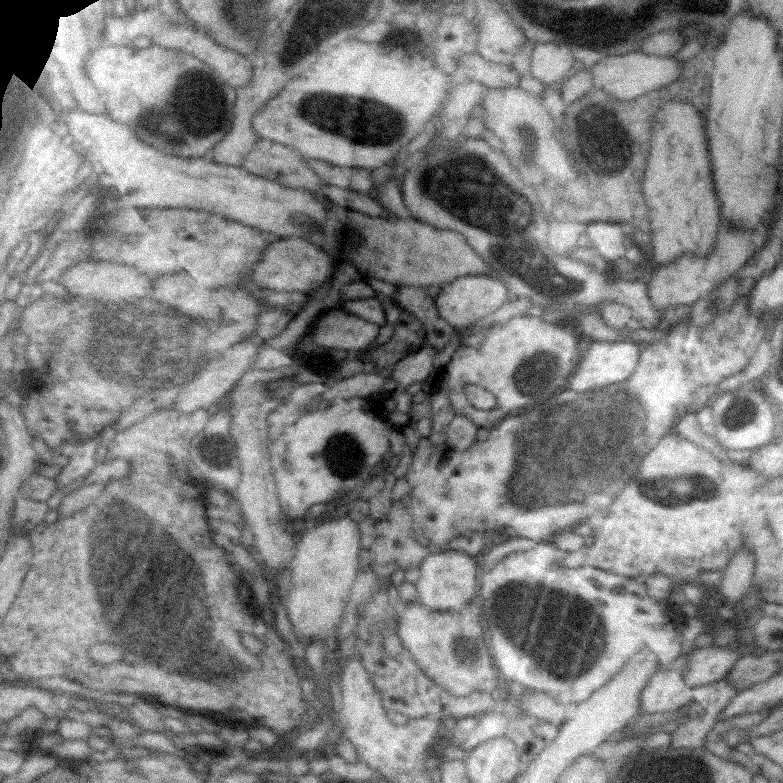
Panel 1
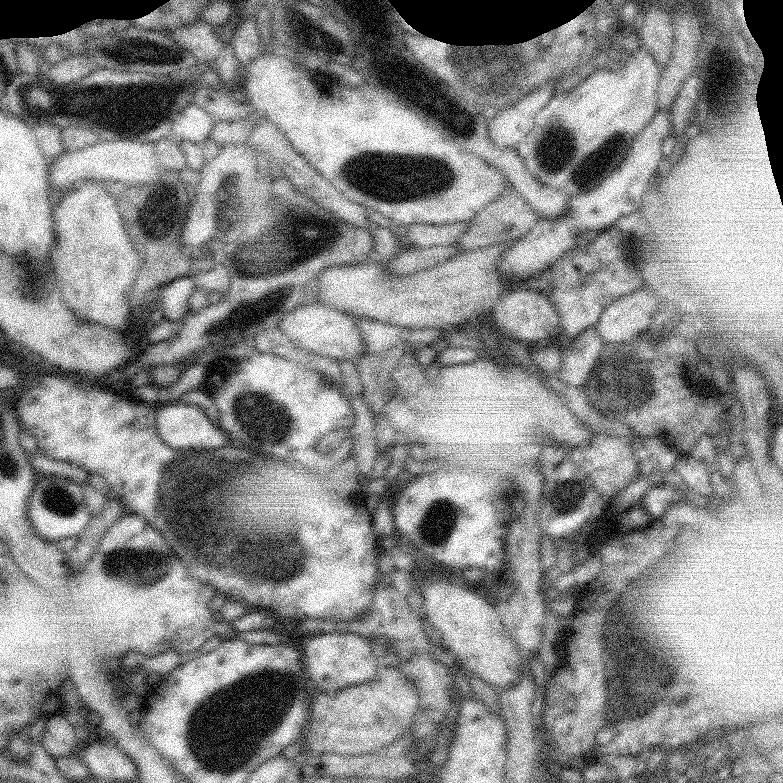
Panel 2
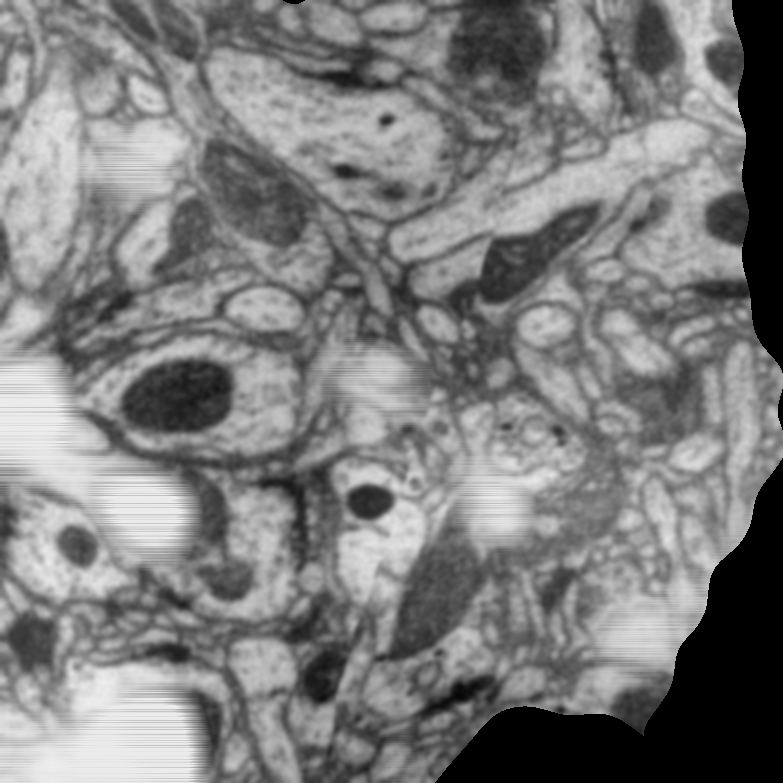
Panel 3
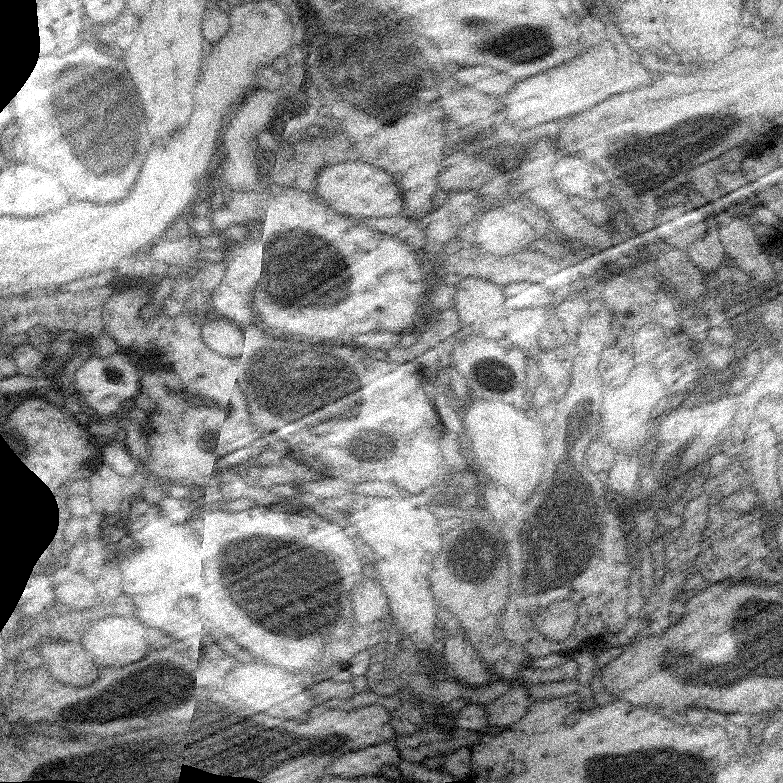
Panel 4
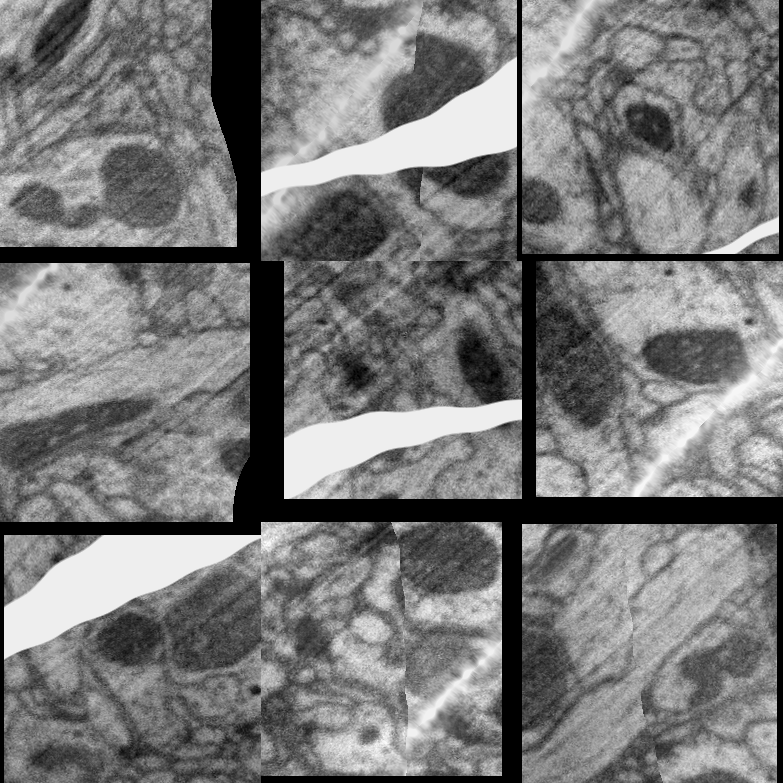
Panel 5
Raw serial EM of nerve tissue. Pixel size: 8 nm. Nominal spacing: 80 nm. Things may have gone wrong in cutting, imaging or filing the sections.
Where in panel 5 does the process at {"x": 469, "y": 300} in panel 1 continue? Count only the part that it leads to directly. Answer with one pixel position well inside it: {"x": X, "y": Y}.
{"x": 545, "y": 475}

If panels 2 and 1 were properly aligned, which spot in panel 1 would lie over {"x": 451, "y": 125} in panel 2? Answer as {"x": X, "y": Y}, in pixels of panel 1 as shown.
{"x": 289, "y": 64}

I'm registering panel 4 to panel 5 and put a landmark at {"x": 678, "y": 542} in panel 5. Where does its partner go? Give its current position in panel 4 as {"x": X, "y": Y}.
{"x": 226, "y": 12}

